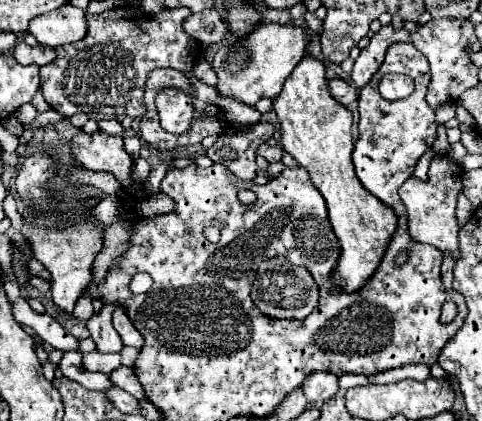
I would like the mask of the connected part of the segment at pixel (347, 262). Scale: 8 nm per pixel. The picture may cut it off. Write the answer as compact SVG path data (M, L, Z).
M306 55L286 79L282 93L274 99L274 111L282 133L282 149L288 151L298 165L308 169L310 179L326 199L328 219L340 243L340 257L330 279L338 291L356 293L366 287L376 273L386 253L386 245L398 227L398 217L394 209L368 193L356 177L352 163L354 143L350 133L352 113L330 95L324 69L322 61Z

